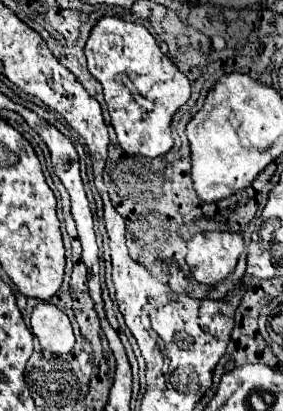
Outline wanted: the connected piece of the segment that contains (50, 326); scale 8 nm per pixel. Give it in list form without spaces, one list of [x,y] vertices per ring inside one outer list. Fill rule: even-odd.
[[[38,303],[34,307],[32,331],[38,337],[40,345],[54,355],[70,353],[76,343],[68,315],[52,303]]]

